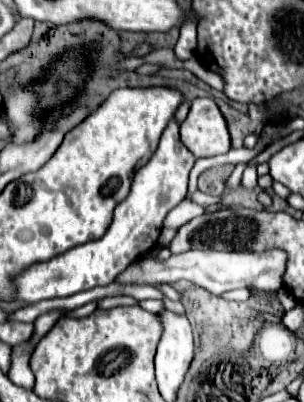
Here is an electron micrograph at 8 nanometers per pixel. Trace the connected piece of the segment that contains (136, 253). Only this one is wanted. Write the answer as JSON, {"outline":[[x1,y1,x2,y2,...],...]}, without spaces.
{"outline":[[172,117,150,161,134,173,134,181,128,197,116,205,114,219,106,235,102,239,78,245,46,263,36,263,24,269,16,279,16,287,18,287,16,299,22,299,26,303,38,303,42,299,68,297,80,291,88,291,96,285,108,285,134,259,138,259,140,255,156,247,156,239,160,235,164,217,188,193,188,175,196,161,196,157,182,145,178,127,180,125,176,117]]}

